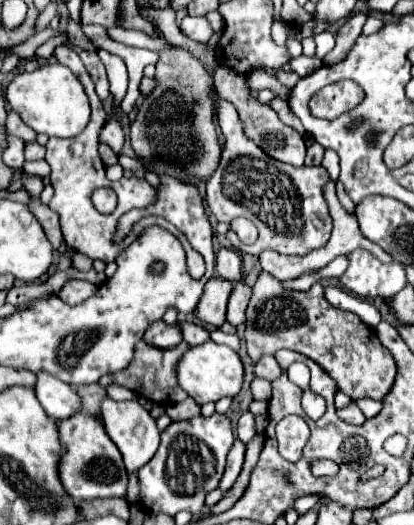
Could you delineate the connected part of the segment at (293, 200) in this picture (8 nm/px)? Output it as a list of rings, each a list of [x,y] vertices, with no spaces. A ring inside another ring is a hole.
[[[214,95],[218,109],[218,123],[226,137],[222,159],[214,175],[206,183],[206,203],[228,203],[228,223],[234,217],[248,217],[260,231],[254,245],[242,245],[232,241],[232,247],[240,253],[262,253],[264,249],[274,249],[286,255],[306,255],[312,249],[324,247],[333,230],[332,217],[328,215],[328,203],[324,199],[324,187],[330,181],[324,167],[292,167],[280,163],[254,145],[242,133],[242,121],[234,105]],[[228,181],[228,185],[222,185]]]

